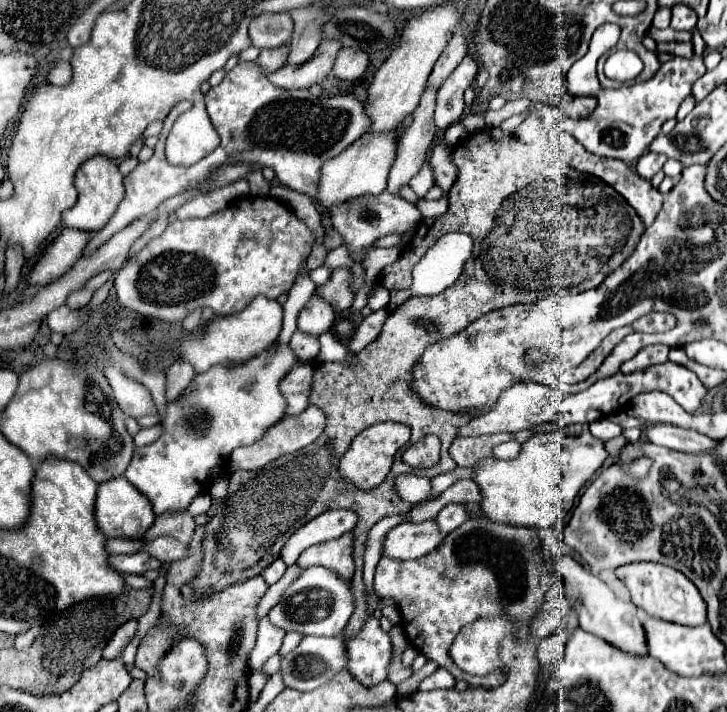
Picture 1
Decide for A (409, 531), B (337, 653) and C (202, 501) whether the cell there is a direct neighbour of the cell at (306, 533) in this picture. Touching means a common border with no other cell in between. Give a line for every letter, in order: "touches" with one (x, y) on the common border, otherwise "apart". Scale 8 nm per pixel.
A: apart
B: apart
C: apart

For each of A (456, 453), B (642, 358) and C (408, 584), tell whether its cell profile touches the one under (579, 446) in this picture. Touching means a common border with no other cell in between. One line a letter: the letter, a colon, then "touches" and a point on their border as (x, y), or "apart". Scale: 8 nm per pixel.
A: touches (482, 458)
B: apart
C: touches (504, 523)

